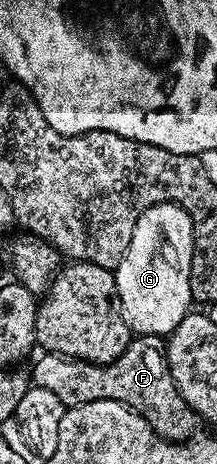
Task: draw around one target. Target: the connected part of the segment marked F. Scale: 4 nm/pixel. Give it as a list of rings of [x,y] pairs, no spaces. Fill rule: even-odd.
[[[135,336],[124,355],[107,365],[59,357],[57,353],[43,352],[41,356],[34,365],[33,384],[44,391],[52,391],[67,407],[93,401],[118,401],[137,411],[158,436],[171,443],[187,440],[199,432],[200,418],[180,395],[172,379],[161,336]]]

